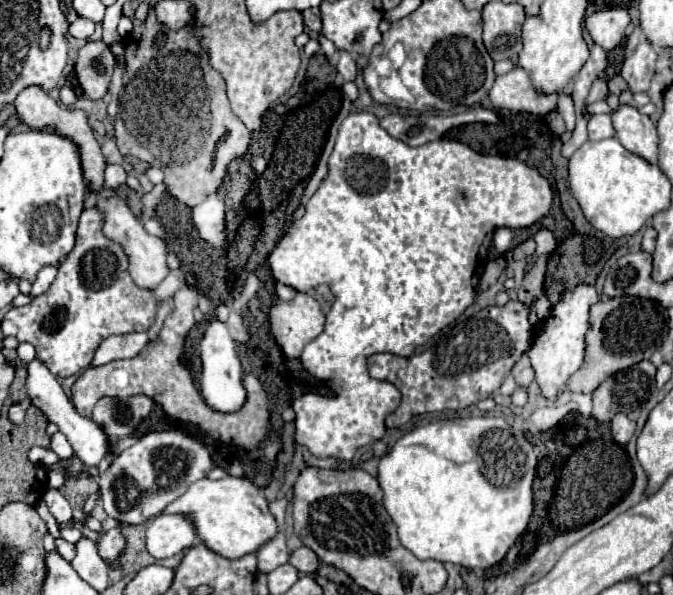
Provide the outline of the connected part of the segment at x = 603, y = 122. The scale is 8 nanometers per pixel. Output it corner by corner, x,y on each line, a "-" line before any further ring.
591,115
587,121
587,129
589,129
589,141
599,141
615,135
609,115

